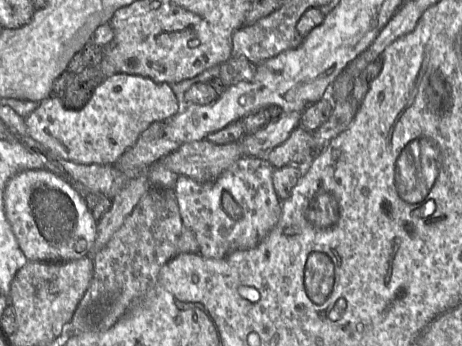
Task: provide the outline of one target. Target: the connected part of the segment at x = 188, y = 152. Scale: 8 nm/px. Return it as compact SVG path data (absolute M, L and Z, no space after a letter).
M207 140L182 144L177 151L157 163L177 175L187 176L199 183L212 182L233 163L243 158L238 142L216 145Z

